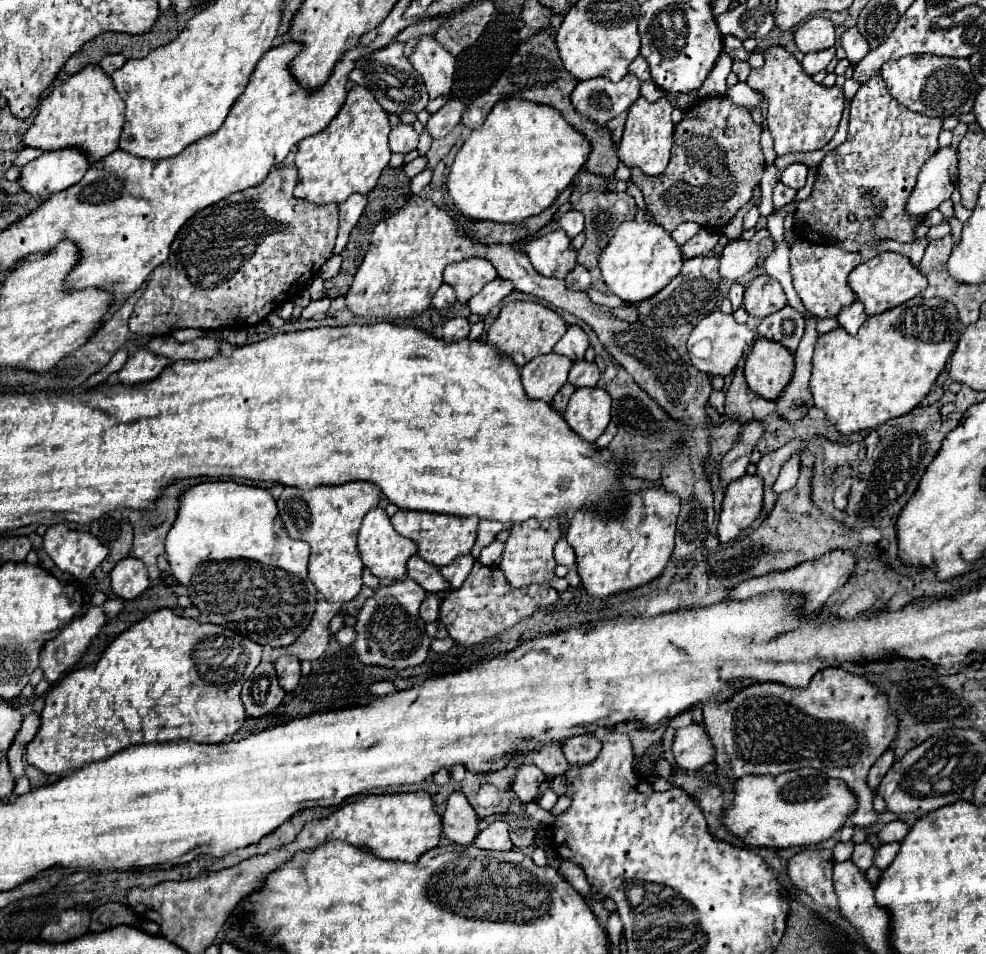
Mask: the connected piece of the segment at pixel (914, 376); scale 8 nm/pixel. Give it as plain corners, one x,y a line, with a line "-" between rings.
918,295
902,305
896,305
894,309
868,317
856,335
848,335
842,327
820,335
814,349
810,377
814,405
824,409
828,419
844,435
862,429
874,429
888,419
910,413
932,391
964,329
966,327
960,323
958,311
952,303
938,297
926,299

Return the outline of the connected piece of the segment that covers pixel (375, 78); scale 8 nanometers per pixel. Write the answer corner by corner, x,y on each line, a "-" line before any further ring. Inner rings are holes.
394,41
386,49
368,53
362,59
358,59
354,71
350,73
350,81
366,87
386,113
394,113
394,115
402,115
404,111
420,113
428,103
424,81
408,61
408,57
404,57
404,43
400,41

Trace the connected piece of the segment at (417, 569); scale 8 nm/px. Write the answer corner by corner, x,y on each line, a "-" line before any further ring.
418,555
408,561
408,577
414,579
428,593
442,593
450,589
450,583
440,575
438,567
422,561

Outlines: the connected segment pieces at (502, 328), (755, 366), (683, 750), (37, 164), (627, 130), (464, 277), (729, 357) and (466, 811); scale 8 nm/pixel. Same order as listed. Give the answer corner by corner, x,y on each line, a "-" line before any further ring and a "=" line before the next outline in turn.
514,301
502,307
498,319
488,329
488,345
492,345
502,357
510,357
520,369
534,357
548,355
566,329
566,321
556,311
534,301
=
760,337
752,345
744,367
750,391
774,401
790,383
794,363
794,355
784,345
=
696,723
682,727
674,735
672,753
676,765
684,771
696,771
706,763
712,763
714,749
710,749
710,741
704,735
704,729
=
60,149
58,153
42,153
20,169
20,187
32,197
48,197
78,183
90,165
82,153
=
662,97
654,103
646,99
638,99
630,109
628,109
628,119
624,127
622,141
618,145
618,157
626,167
638,167
646,175
656,175
662,173
670,161
670,149
672,149
672,135
674,135
674,125
672,125
672,103
=
482,257
462,259
458,263
450,263
444,269
444,283
454,287
456,299
460,303
468,303
472,295
476,295
486,283
496,277
496,269
=
712,311
708,317
704,317
694,327
694,331
688,339
688,353
690,353
694,367
700,373
706,373
712,377
716,377
716,375
726,377
736,369
736,365
744,353
744,347
748,343
752,343
752,339
754,339
754,331
750,329
750,325
740,325
734,321
732,315
724,315
722,311
=
462,793
450,795
446,811
442,815
442,831
456,845
472,845
476,835
480,833
478,815
474,813
466,797
462,797

